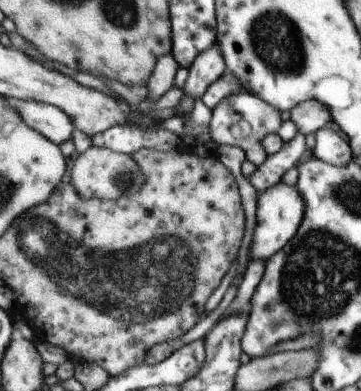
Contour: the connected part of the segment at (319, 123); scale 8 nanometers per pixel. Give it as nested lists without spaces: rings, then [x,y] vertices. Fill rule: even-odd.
[[[314,100],[303,101],[290,110],[290,121],[304,136],[322,129],[331,121],[332,116],[328,106]]]

